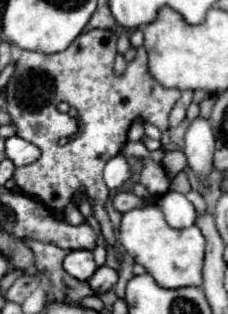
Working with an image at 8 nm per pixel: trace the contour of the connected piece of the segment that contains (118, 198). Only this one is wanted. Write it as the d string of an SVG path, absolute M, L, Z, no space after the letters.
M117 191L113 195L113 209L117 209L119 213L125 213L125 211L131 211L135 207L143 207L141 199L133 193L123 193L123 191Z

